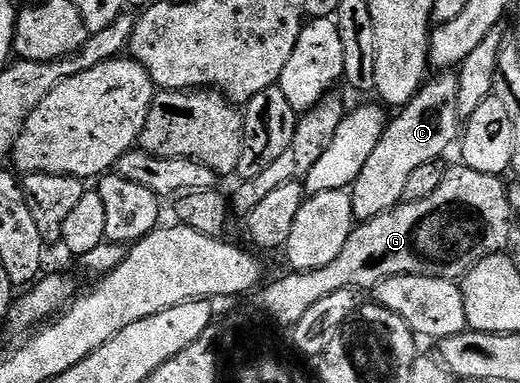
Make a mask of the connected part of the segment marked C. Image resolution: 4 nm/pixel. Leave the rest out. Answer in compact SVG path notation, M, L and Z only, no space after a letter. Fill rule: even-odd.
M438 73L427 78L409 103L387 122L376 149L364 162L364 169L349 188L352 213L358 223L388 213L398 206L404 197L404 185L408 185L414 170L427 161L441 159L447 153L450 142L460 135L460 120L456 109L458 77L454 73Z

